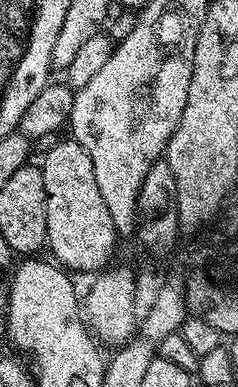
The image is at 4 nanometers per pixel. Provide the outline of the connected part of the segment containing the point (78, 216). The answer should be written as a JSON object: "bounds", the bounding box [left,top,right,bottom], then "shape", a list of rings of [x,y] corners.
{"bounds":[42,139,118,274],"shape":[[[71,139],[50,146],[42,160],[42,179],[46,187],[46,245],[49,250],[52,248],[51,256],[73,274],[103,270],[116,249],[118,234],[106,202],[98,192],[90,155]]]}

